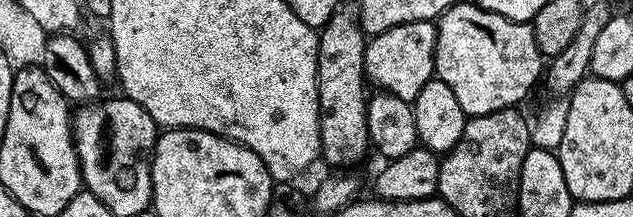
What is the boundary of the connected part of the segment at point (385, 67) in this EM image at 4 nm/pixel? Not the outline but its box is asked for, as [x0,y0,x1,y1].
[365,21,435,102]

